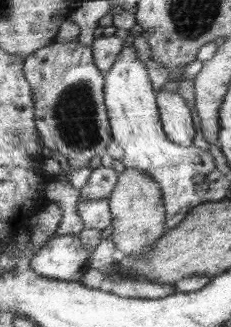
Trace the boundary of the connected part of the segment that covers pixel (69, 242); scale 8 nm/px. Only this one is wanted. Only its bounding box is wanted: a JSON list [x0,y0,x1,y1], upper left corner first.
[28,234,92,283]

